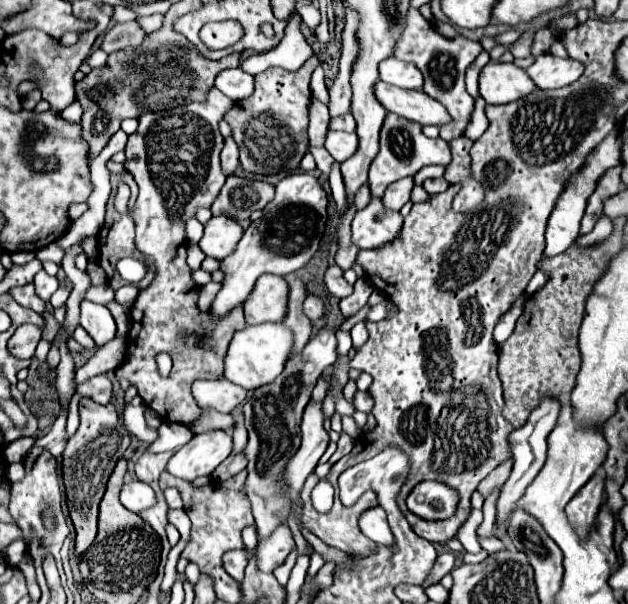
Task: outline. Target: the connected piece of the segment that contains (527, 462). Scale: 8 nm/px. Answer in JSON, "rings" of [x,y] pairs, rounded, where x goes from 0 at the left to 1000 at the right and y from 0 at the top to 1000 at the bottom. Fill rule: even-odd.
{"rings":[[[869,659],[857,679],[841,692],[841,699],[818,712],[812,722],[809,722],[809,735],[812,735],[812,748],[815,748],[815,758],[818,758],[818,775],[815,775],[815,785],[812,791],[806,795],[803,808],[799,808],[799,821],[793,828],[793,861],[806,861],[806,854],[812,854],[815,848],[815,834],[831,821],[834,808],[847,798],[847,791],[857,785],[857,778],[866,772],[869,765],[869,745],[873,745],[873,735],[869,735],[869,725],[873,719],[879,715],[882,702],[885,702],[885,689],[889,689],[889,679],[892,679],[892,666],[889,662],[879,662],[879,659]]]}

